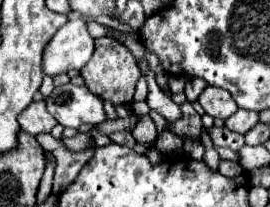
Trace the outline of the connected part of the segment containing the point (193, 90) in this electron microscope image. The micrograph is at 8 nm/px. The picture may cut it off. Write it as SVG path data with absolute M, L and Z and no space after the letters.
M187 79L187 85L185 85L185 95L187 95L187 101L189 103L195 103L199 93L207 87L205 81L199 81L199 79Z

